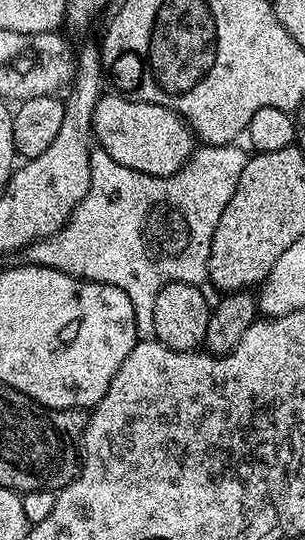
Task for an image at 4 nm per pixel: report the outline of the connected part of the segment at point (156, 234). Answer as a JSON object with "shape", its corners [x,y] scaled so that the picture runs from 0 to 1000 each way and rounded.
{"shape":[[[777,265],[639,272],[623,298],[561,326],[502,326],[459,315],[420,315],[420,307],[393,307],[380,293],[357,289],[334,274],[311,272],[295,283],[302,330],[289,359],[275,359],[230,398],[226,411],[193,430],[98,454],[95,480],[131,493],[252,511],[259,519],[311,519],[318,526],[364,526],[407,537],[446,581],[452,630],[508,628],[498,567],[528,533],[551,524],[662,530],[689,517],[682,478],[695,463],[695,433],[708,433],[734,381],[748,381],[761,359],[774,359],[787,322],[800,322],[813,294],[810,276],[780,272]]]}

